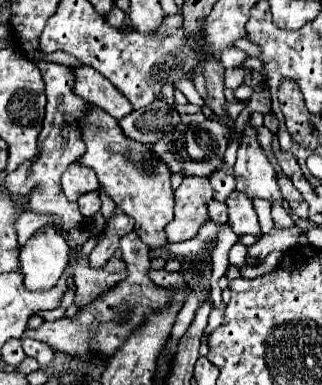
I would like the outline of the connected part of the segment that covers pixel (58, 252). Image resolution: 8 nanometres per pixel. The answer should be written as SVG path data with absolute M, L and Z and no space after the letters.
M54 226L40 228L34 232L20 250L20 270L24 272L24 284L28 290L50 290L60 280L64 268L68 266L68 244Z

